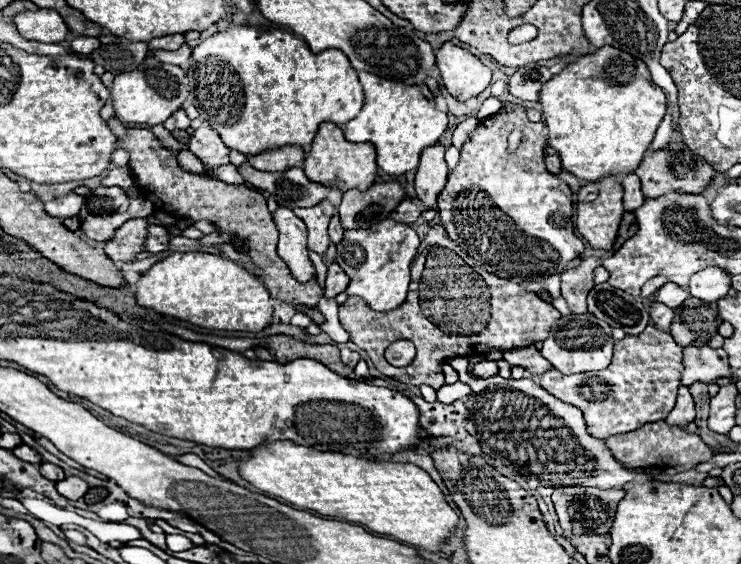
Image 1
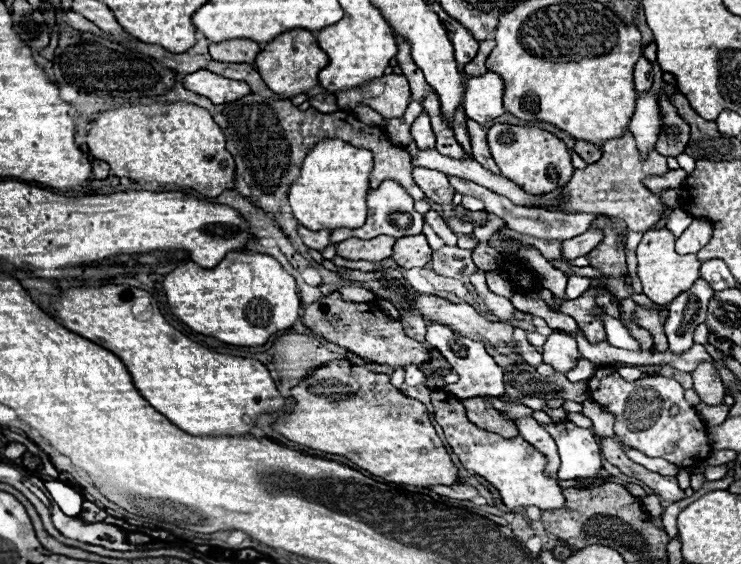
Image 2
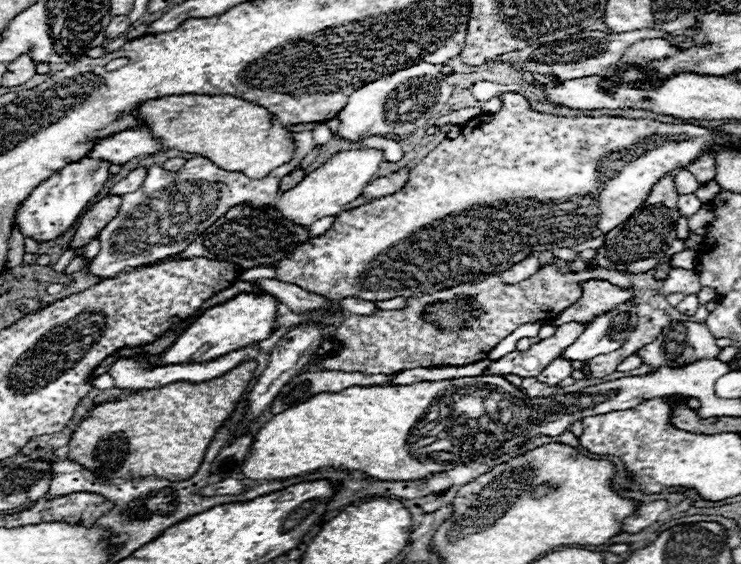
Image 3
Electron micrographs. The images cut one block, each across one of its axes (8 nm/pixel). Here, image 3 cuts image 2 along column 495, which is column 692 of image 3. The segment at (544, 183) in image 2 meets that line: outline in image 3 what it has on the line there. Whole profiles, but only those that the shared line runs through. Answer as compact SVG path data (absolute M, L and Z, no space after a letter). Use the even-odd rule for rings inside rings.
M506 92L500 96L504 102L504 108L496 114L480 114L466 122L462 126L462 132L454 140L444 140L436 150L432 150L420 164L416 164L410 170L410 176L406 184L390 196L378 198L370 204L364 204L354 210L346 210L344 214L336 216L336 222L332 230L318 238L310 238L304 242L304 246L298 246L276 266L278 274L276 278L288 284L296 284L306 292L316 292L324 296L326 300L340 300L346 296L356 296L362 300L388 300L388 298L408 298L416 296L416 292L432 292L432 290L444 290L452 288L462 282L470 282L476 278L484 278L488 274L500 274L500 270L508 270L508 266L520 262L522 258L522 246L528 248L530 252L544 252L544 250L554 250L554 248L574 248L582 244L584 240L592 240L596 236L602 236L610 232L614 226L622 224L626 218L630 218L648 198L650 188L664 176L672 174L686 164L690 164L704 148L712 150L714 144L724 142L722 136L714 134L708 128L700 128L694 124L662 124L656 120L628 120L628 118L618 118L618 116L600 116L600 118L564 118L564 116L550 116L550 114L540 114L534 112L528 104L526 98L514 92Z

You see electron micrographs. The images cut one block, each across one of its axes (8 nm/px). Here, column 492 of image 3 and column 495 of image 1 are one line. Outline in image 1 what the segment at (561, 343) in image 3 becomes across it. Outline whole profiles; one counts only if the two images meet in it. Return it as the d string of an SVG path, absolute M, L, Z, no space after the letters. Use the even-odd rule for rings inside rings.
M482 360L482 362L478 362L478 364L474 366L472 374L478 376L478 378L490 378L490 376L496 376L496 374L498 374L498 364L496 364L494 360Z

